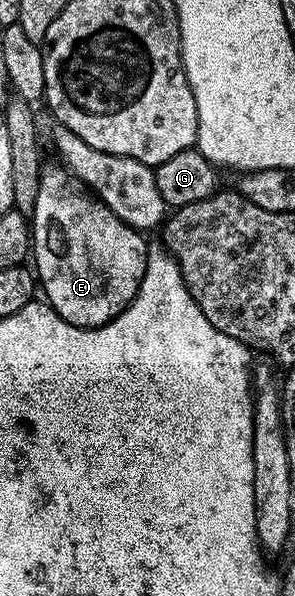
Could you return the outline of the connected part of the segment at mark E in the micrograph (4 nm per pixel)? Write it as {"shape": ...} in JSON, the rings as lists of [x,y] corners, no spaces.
{"shape":[[[54,165],[42,171],[36,208],[29,217],[33,262],[35,258],[33,270],[47,305],[69,324],[88,328],[104,326],[133,300],[145,276],[148,243],[143,242],[144,235],[140,231],[122,222],[104,202],[100,202],[80,178],[74,178],[62,165]]]}

